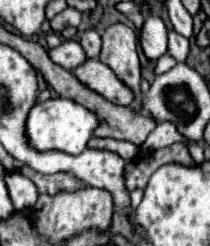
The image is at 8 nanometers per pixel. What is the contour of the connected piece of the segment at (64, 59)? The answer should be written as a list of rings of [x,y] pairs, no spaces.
[[[63,41],[59,47],[49,49],[49,57],[67,71],[73,71],[87,61],[87,55],[77,41]]]

